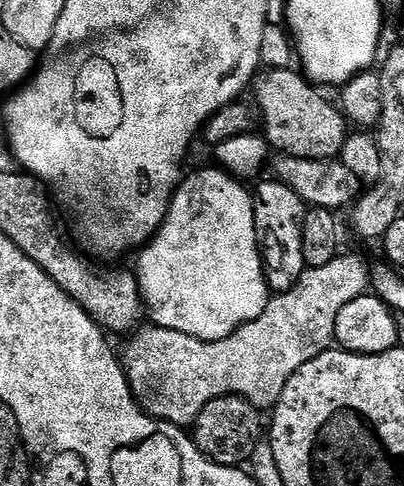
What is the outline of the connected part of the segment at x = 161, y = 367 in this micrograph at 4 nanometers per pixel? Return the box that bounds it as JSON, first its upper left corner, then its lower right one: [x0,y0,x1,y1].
[121,252,368,428]

